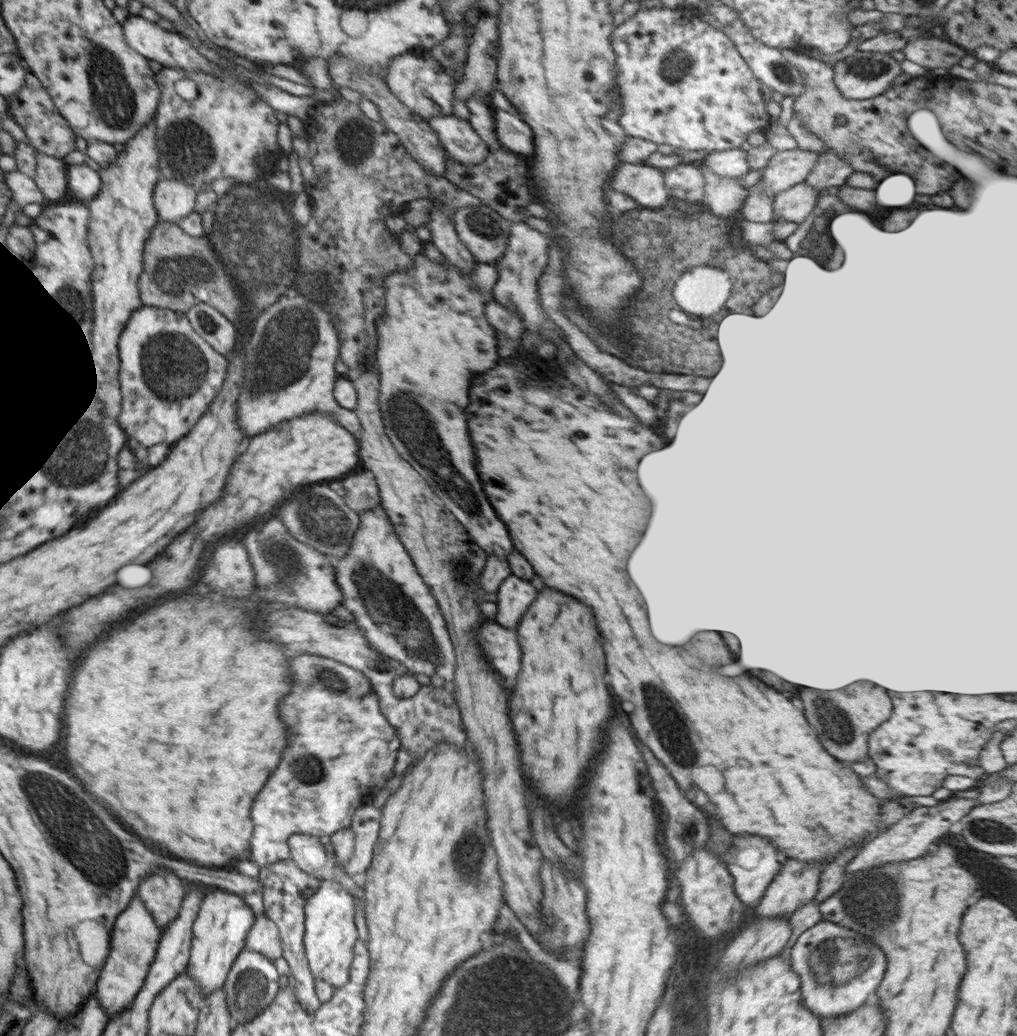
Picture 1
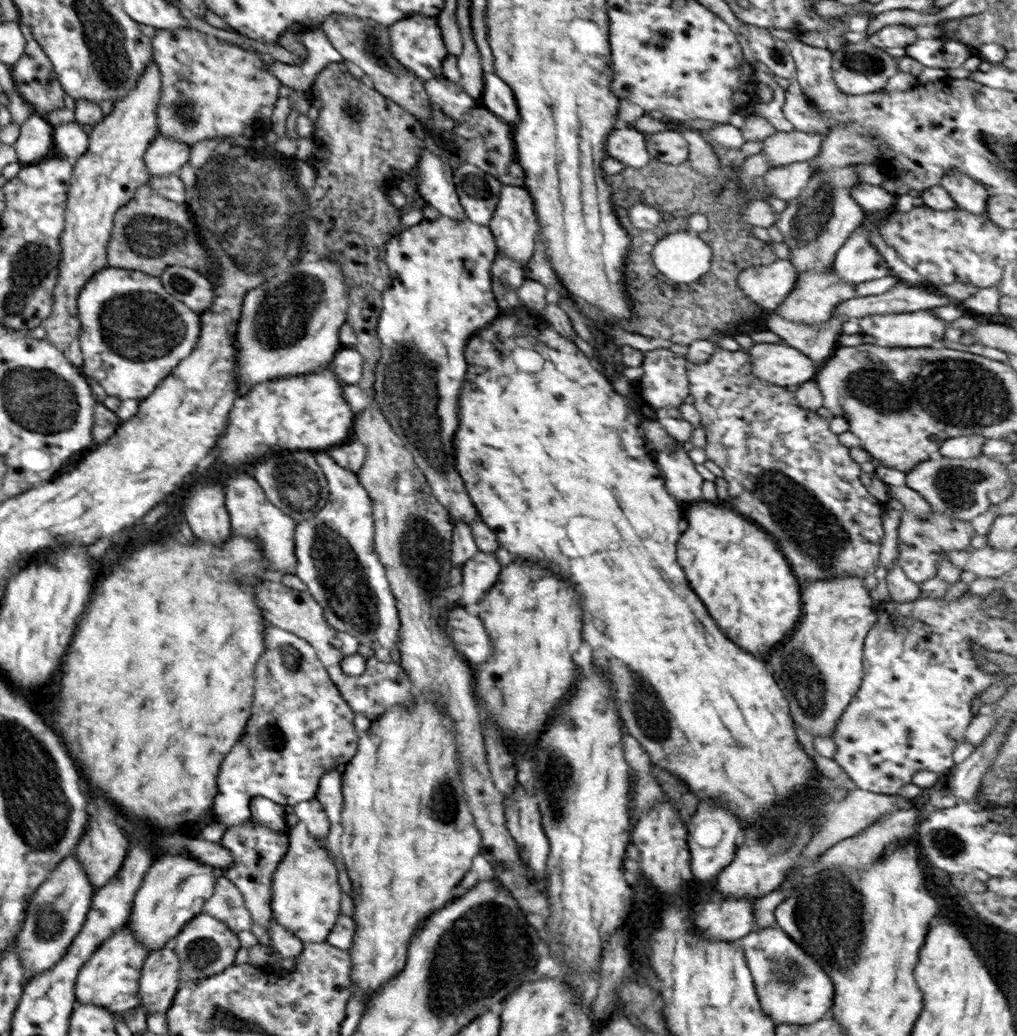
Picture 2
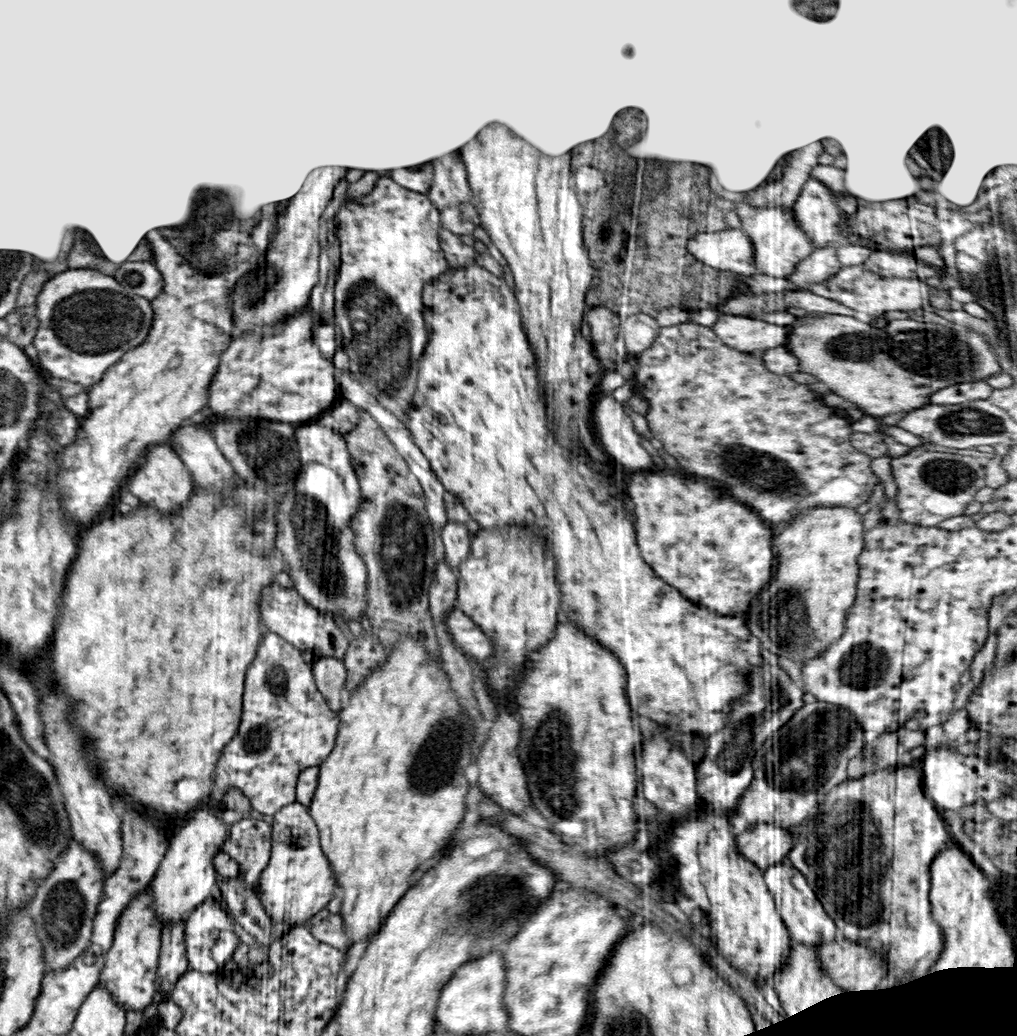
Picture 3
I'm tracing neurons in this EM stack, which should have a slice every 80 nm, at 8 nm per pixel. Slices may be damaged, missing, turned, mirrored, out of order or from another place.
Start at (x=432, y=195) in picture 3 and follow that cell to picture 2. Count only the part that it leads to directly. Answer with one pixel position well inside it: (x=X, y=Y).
(x=515, y=225)

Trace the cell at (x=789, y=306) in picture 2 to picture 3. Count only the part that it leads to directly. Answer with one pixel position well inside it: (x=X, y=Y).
(x=780, y=241)

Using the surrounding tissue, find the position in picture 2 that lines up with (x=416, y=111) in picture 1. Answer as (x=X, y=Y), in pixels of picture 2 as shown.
(x=413, y=79)

